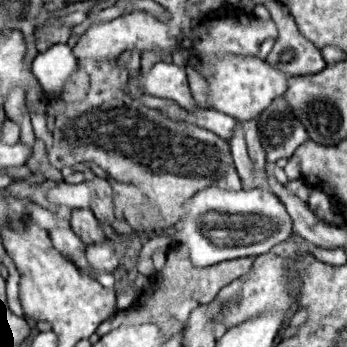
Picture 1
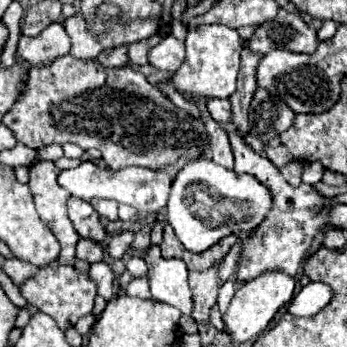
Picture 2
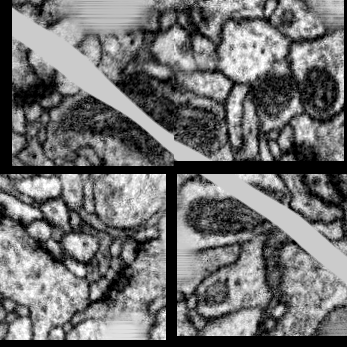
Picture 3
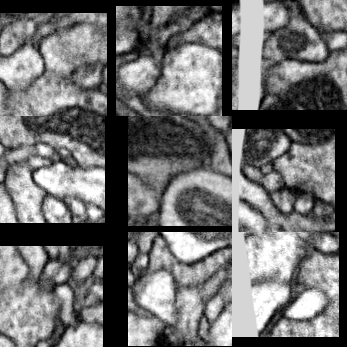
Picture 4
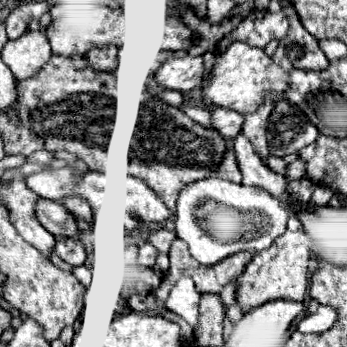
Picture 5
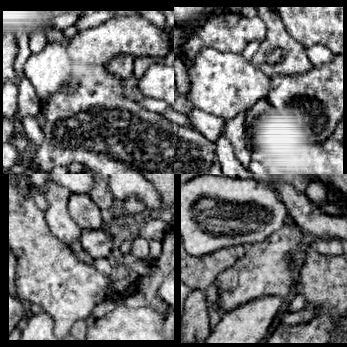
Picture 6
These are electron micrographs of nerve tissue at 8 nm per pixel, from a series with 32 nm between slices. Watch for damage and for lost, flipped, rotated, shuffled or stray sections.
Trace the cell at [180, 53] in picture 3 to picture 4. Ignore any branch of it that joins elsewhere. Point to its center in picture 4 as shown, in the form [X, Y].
[140, 75]

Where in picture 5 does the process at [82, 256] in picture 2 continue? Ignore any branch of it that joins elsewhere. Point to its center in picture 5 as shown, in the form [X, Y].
[72, 252]

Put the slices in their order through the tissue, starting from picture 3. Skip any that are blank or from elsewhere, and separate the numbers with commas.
3, 1, 6, 5, 4, 2

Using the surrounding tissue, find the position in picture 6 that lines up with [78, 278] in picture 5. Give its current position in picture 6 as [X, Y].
[97, 273]

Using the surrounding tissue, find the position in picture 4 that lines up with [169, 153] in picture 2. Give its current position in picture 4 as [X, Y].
[160, 159]

